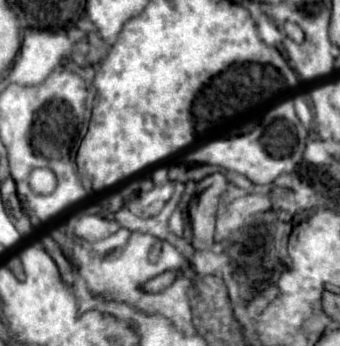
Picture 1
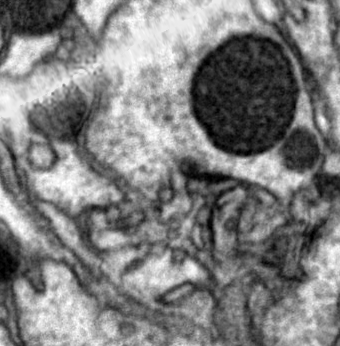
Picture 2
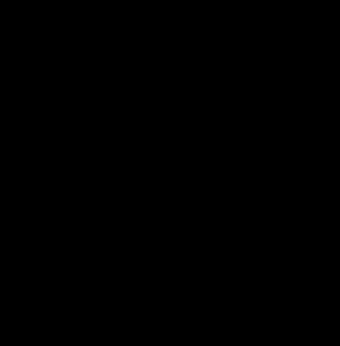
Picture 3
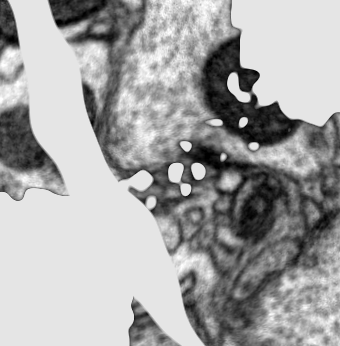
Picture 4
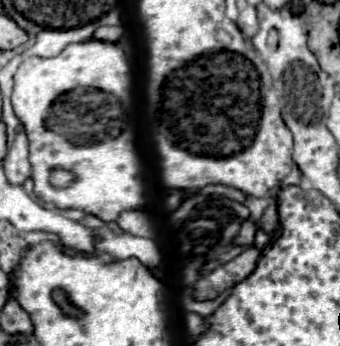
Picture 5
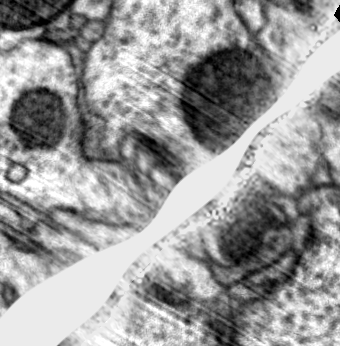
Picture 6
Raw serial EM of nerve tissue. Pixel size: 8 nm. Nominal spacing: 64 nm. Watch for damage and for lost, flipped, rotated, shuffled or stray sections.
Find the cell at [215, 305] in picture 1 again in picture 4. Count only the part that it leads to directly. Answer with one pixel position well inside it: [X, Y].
[275, 259]

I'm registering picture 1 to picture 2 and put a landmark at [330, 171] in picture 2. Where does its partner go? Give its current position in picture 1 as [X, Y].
[311, 160]

